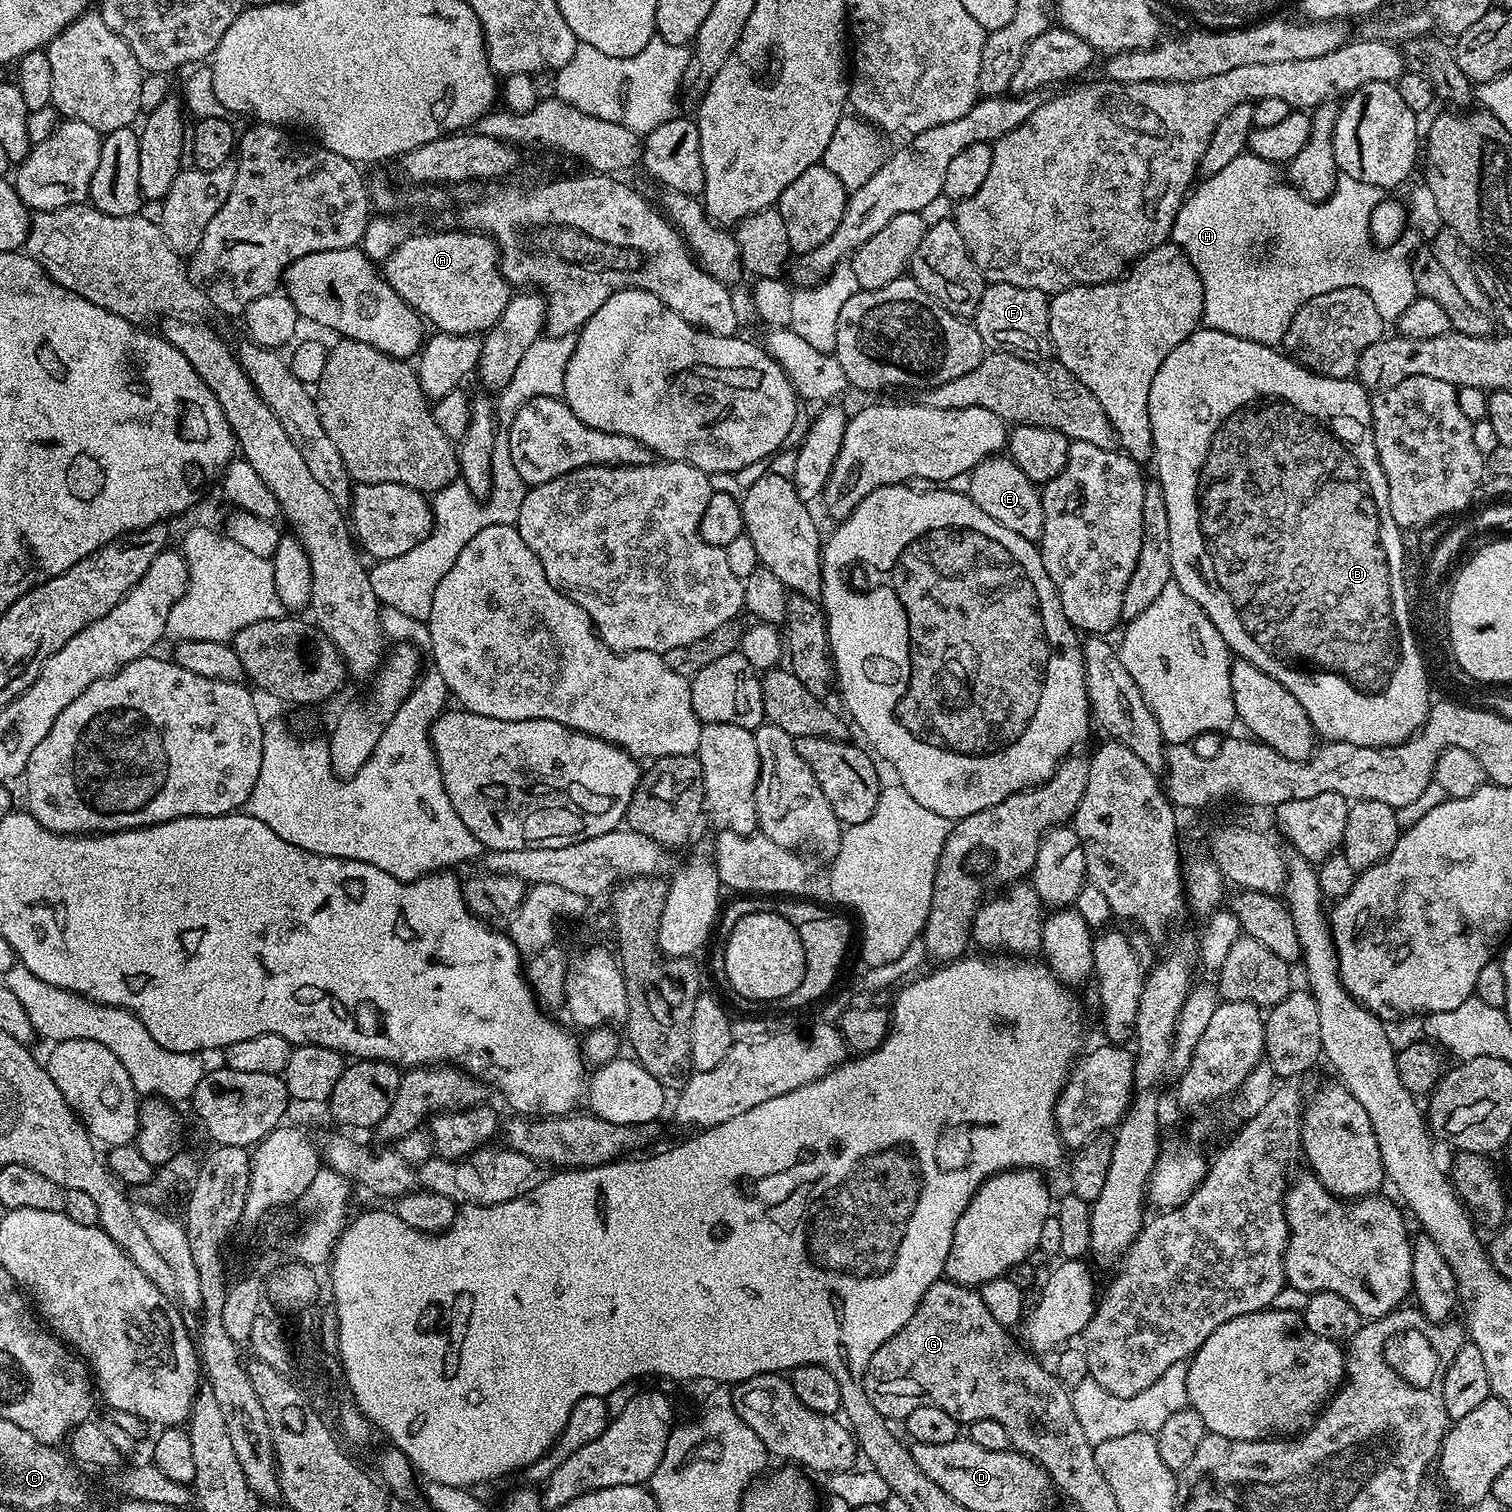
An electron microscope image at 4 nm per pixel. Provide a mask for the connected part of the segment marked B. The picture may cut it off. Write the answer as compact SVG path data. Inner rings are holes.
M1201 326L1186 338L1170 354L1166 354L1166 362L1158 366L1158 374L1154 374L1154 383L1150 386L1150 426L1152 427L1152 447L1154 449L1154 465L1156 464L1156 476L1160 489L1164 491L1164 501L1166 502L1166 514L1170 518L1170 566L1172 567L1172 579L1175 584L1182 586L1186 598L1195 602L1201 610L1214 622L1214 626L1222 634L1222 638L1228 643L1229 649L1239 659L1249 660L1258 670L1270 674L1298 702L1302 702L1302 710L1310 718L1312 727L1325 741L1335 742L1345 740L1354 746L1370 746L1371 748L1383 748L1386 744L1400 744L1408 740L1425 727L1428 715L1424 713L1424 672L1420 672L1420 660L1416 660L1416 648L1412 648L1412 636L1408 628L1408 616L1404 616L1404 597L1410 594L1410 587L1404 581L1404 564L1406 557L1404 554L1404 537L1402 530L1394 522L1392 517L1392 499L1388 493L1388 483L1386 474L1378 462L1378 450L1374 446L1374 430L1372 429L1372 396L1369 389L1365 388L1359 380L1349 378L1339 380L1329 376L1320 376L1305 368L1303 364L1297 362L1291 355L1277 350L1270 344L1259 344L1246 338L1238 338L1234 334L1226 334L1222 330L1214 330L1207 326Z

